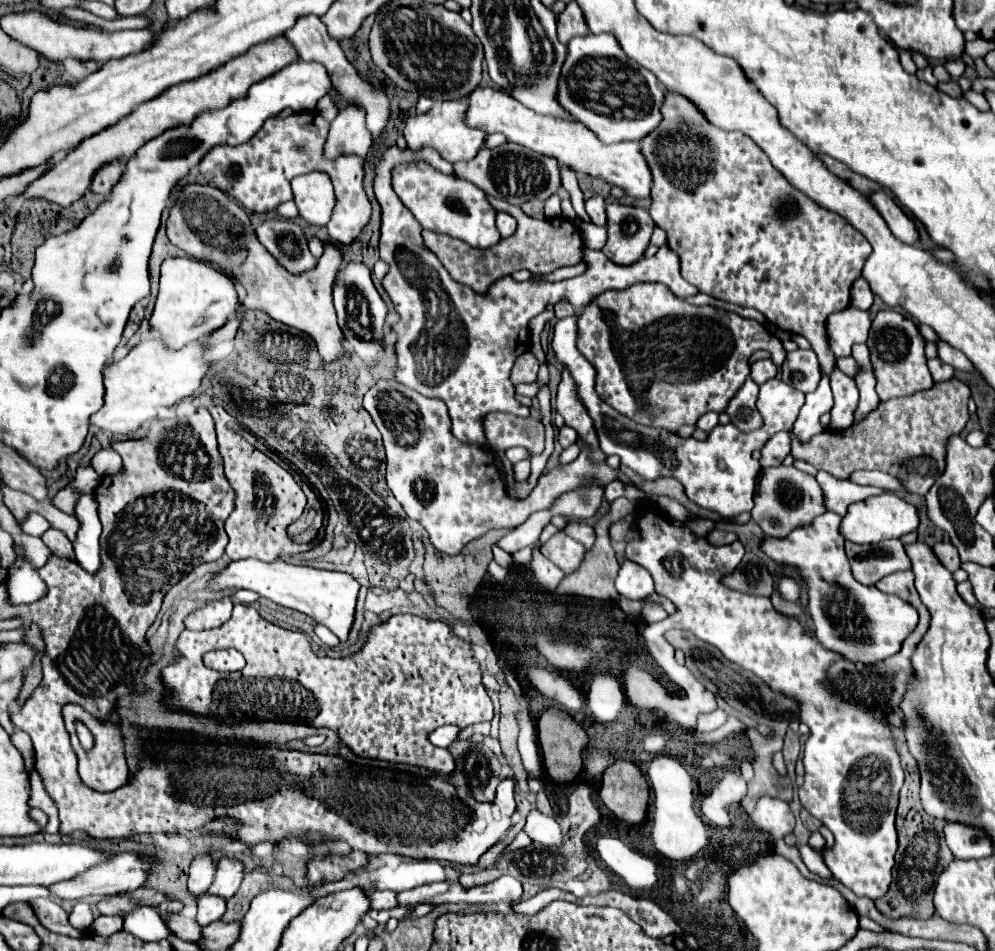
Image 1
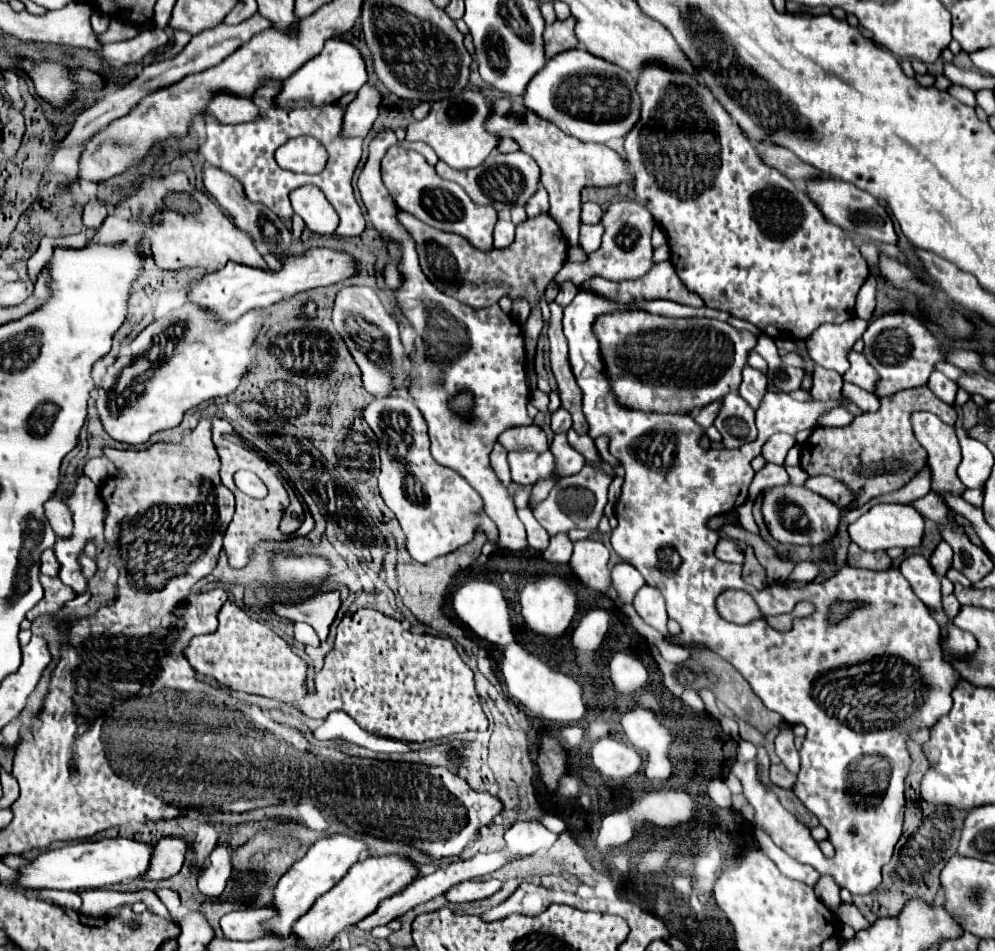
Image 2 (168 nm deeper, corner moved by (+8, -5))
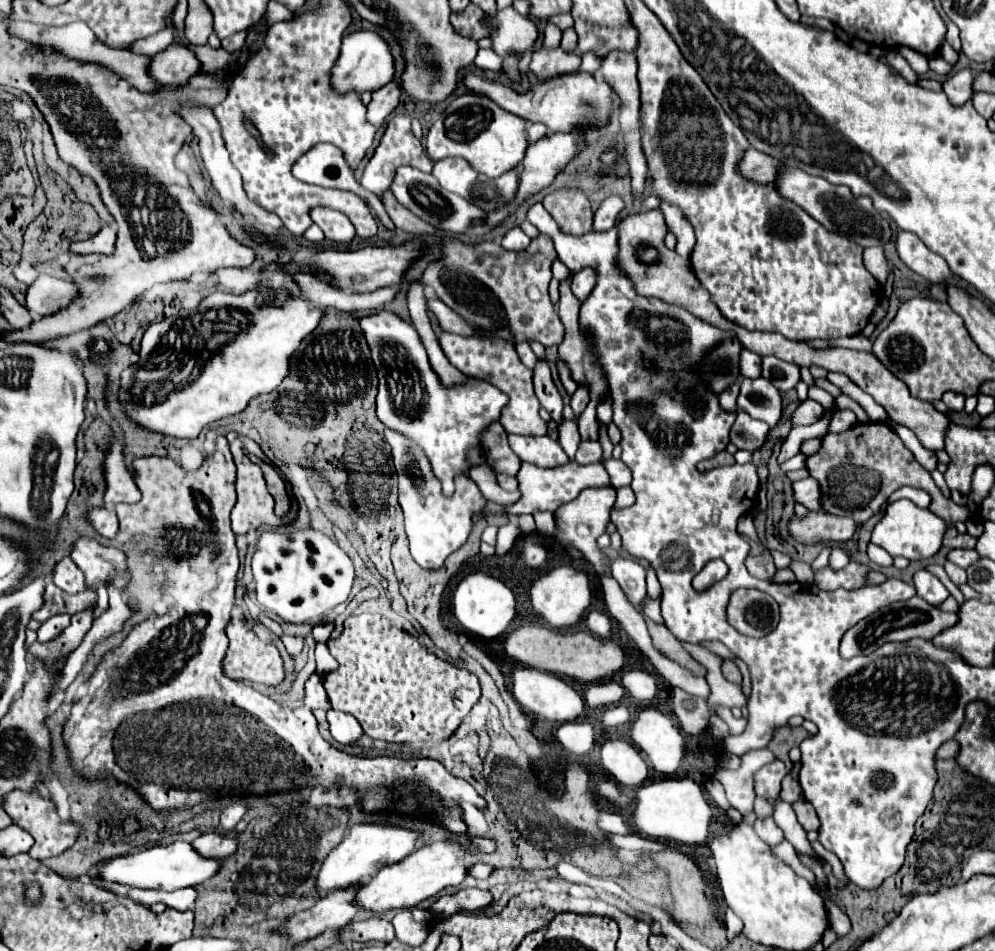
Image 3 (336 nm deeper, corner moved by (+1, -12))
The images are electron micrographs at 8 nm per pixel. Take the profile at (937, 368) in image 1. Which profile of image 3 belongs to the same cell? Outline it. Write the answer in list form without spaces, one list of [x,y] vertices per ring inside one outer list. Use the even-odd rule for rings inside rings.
[[[946,392],[946,396],[942,396],[942,402],[954,410],[954,412],[960,412],[964,410],[964,396],[962,394],[956,394],[956,392]]]

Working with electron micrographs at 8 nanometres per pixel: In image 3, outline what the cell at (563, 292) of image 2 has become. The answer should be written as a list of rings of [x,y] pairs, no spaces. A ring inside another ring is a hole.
[[[584,268],[572,276],[572,292],[574,292],[574,296],[578,296],[578,300],[584,302],[586,296],[592,292],[592,288],[594,288],[594,270],[592,268]]]

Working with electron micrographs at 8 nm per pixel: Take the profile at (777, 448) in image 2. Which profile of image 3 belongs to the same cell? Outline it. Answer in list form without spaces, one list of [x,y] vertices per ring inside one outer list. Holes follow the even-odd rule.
[[[826,414],[822,420],[818,420],[816,424],[810,424],[810,426],[796,426],[792,428],[792,432],[788,434],[788,438],[782,442],[782,448],[780,448],[780,456],[778,456],[778,462],[786,462],[790,460],[792,456],[796,456],[802,448],[802,442],[804,440],[810,440],[818,434],[824,434],[826,432],[826,422],[830,420],[830,416]]]

